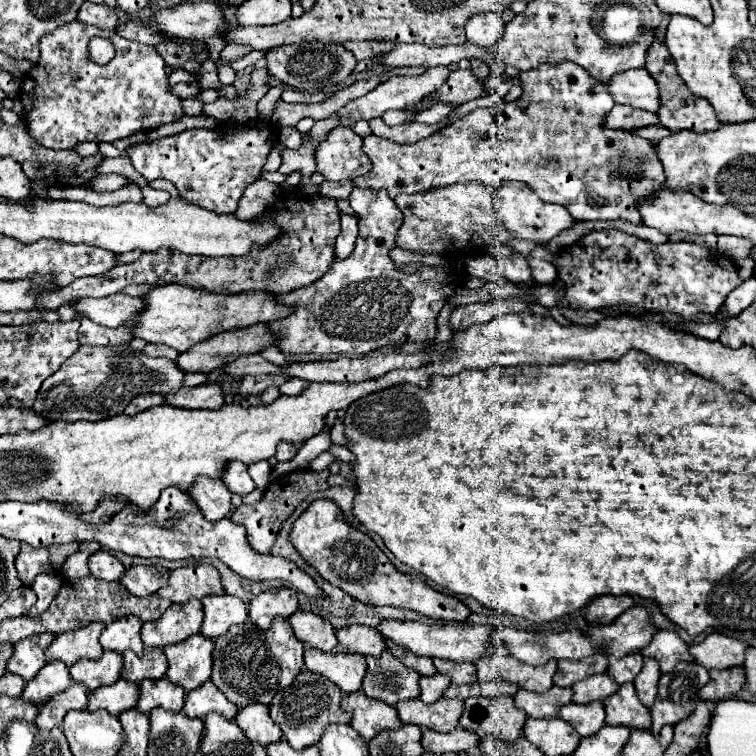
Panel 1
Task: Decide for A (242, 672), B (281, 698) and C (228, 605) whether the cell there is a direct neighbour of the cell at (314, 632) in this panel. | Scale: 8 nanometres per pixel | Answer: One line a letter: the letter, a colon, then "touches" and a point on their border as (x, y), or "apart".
A: touches (294, 634)
B: apart
C: apart

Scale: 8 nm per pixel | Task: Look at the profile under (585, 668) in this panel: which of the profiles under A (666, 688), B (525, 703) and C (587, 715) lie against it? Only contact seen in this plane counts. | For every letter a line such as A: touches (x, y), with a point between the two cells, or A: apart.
A: apart
B: touches (562, 686)
C: apart

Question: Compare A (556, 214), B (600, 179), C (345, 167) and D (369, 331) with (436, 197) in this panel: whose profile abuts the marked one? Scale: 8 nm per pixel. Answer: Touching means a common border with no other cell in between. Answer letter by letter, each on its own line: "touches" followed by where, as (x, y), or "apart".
A: touches (502, 222)
B: touches (443, 187)
C: apart
D: touches (402, 220)

